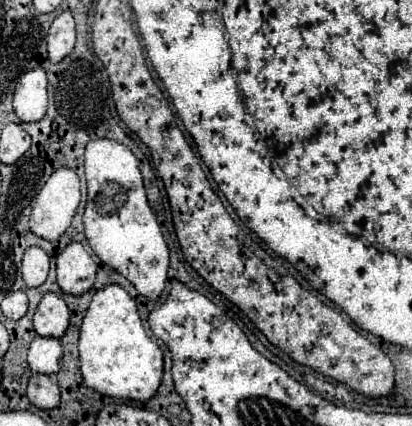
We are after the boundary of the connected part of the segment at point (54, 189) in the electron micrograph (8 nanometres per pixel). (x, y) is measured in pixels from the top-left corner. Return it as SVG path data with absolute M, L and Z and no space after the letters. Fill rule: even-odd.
M59 167L39 191L29 227L35 235L57 241L73 221L73 215L79 207L81 191L79 191L79 177L73 169Z

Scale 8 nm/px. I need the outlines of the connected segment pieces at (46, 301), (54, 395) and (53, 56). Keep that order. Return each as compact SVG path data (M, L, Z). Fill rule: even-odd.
M45 293L33 315L33 327L43 337L63 337L69 325L69 309L55 293Z
M33 375L27 385L29 401L39 409L55 409L59 405L59 385L53 375Z
M63 11L51 23L51 31L47 37L49 61L59 63L73 51L73 47L75 47L75 21L69 11Z

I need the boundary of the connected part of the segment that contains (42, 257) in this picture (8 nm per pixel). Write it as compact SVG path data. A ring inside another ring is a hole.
M29 247L23 255L23 267L21 267L23 279L27 287L39 287L45 283L49 273L49 257L41 247Z

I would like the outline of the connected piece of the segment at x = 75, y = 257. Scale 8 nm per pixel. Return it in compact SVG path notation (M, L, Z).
M69 243L57 257L57 283L69 295L83 295L95 283L97 265L81 243Z

